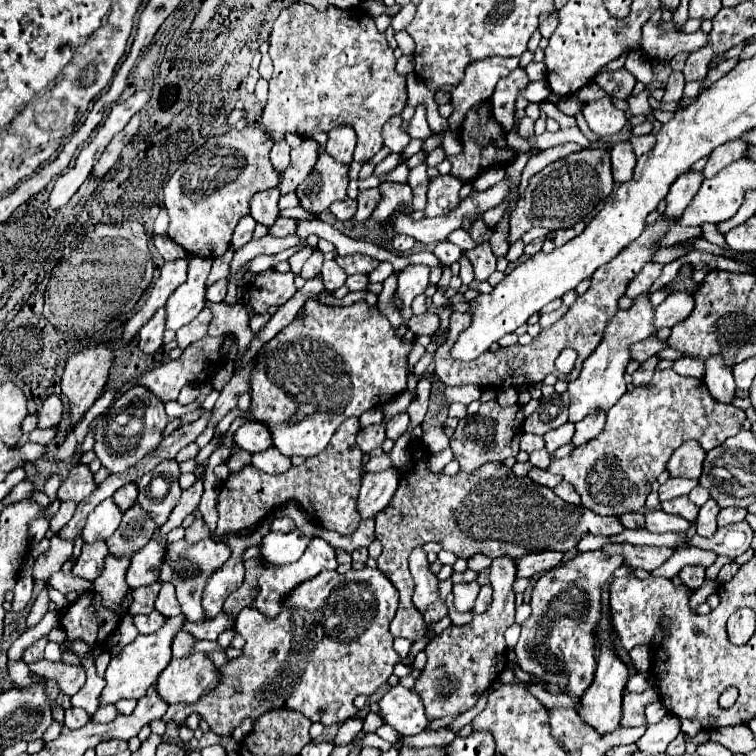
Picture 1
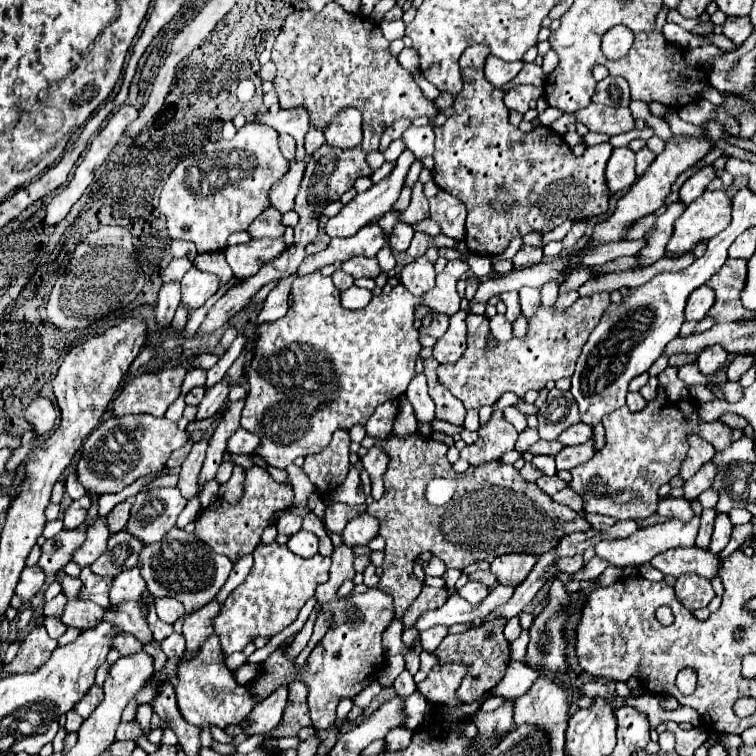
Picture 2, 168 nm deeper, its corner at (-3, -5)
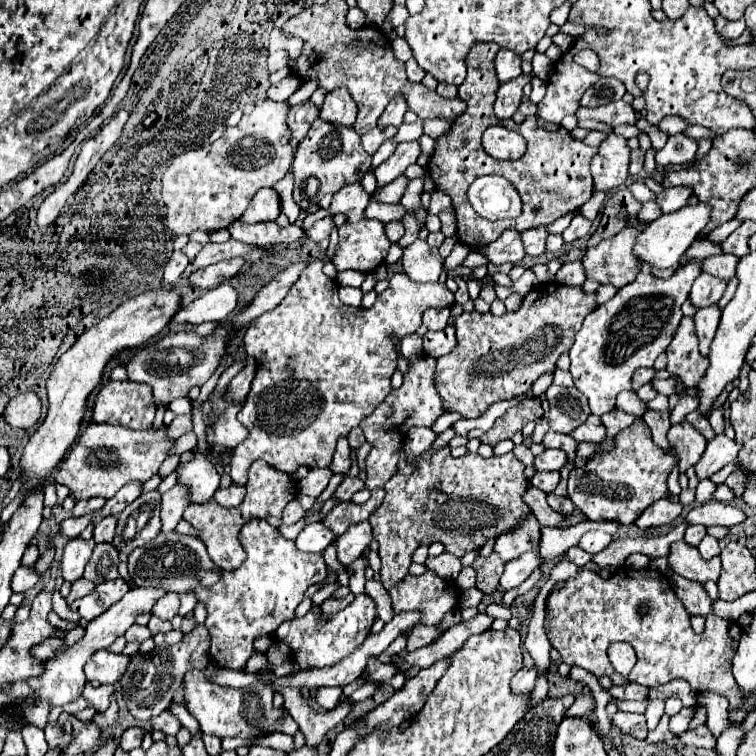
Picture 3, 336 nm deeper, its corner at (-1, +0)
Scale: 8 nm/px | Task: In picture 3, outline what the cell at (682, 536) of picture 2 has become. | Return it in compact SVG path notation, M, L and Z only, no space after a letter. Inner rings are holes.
M708 501L704 505L696 505L688 517L690 523L700 525L722 525L722 527L734 527L746 519L746 513L732 505L732 503L720 503L720 501Z

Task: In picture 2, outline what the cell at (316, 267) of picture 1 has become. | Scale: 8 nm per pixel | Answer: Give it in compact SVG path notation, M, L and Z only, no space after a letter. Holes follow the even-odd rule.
M454 260L454 262L448 262L446 270L442 274L436 276L436 286L424 296L424 298L416 298L412 296L402 284L394 286L390 294L380 294L380 296L372 296L370 304L362 310L346 310L342 308L340 304L340 290L332 284L330 278L324 278L320 272L312 272L312 274L306 274L306 276L300 276L294 280L292 284L292 294L294 294L294 304L292 308L288 310L288 314L272 324L262 324L258 330L256 330L256 352L254 352L254 358L248 366L248 384L250 384L250 392L248 392L248 398L246 398L246 406L242 410L242 428L256 434L262 444L260 444L260 450L258 454L272 466L276 468L286 468L288 464L292 464L292 460L296 460L298 456L308 456L308 454L318 454L322 452L330 440L332 440L332 434L338 430L338 428L352 428L354 424L366 424L368 418L374 414L376 406L378 404L384 404L386 400L392 400L392 398L400 398L404 394L404 390L408 388L408 382L412 380L412 376L416 374L416 358L418 358L418 352L422 350L422 344L420 344L420 334L418 330L412 326L414 324L414 306L416 304L426 304L430 306L432 310L437 310L440 314L452 316L460 310L460 296L456 292L456 282L458 278L468 270L468 264L462 262L462 260Z

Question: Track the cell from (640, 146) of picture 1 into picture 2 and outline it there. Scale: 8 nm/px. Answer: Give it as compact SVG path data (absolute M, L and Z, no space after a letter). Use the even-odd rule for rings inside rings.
M642 148L640 152L636 152L636 172L642 174L652 164L654 158L656 158L656 154L650 148Z

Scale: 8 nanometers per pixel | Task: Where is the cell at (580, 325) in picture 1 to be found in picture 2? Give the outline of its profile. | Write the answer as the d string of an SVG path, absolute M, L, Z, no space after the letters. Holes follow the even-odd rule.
M598 292L586 298L578 298L564 314L556 314L552 308L538 308L532 320L528 320L528 334L524 340L510 340L498 344L494 350L486 348L488 318L468 314L468 348L458 362L438 366L438 382L446 386L466 408L482 408L494 404L504 392L516 392L524 396L528 390L542 390L548 380L560 380L574 374L574 364L580 356L584 342L596 328L604 310L610 306L610 292Z

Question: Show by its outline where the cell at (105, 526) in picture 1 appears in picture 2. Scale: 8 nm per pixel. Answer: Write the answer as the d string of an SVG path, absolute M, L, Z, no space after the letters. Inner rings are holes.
M98 516L94 520L94 524L90 524L86 528L86 540L84 544L76 550L74 554L74 562L82 566L88 566L92 564L104 550L106 550L106 544L108 544L108 538L110 538L110 530L108 530L108 524L106 524L106 518L104 516Z

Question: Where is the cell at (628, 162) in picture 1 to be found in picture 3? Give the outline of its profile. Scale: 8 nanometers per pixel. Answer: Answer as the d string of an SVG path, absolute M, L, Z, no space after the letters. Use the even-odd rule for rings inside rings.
M610 133L602 143L598 153L592 157L590 173L594 177L594 189L614 191L624 185L628 177L630 149L622 135Z

